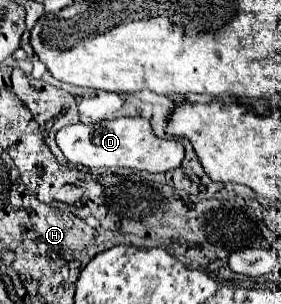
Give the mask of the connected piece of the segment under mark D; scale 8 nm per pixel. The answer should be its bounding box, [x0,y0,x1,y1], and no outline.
[57,116,185,172]

